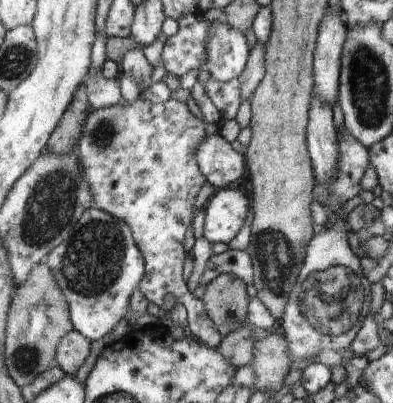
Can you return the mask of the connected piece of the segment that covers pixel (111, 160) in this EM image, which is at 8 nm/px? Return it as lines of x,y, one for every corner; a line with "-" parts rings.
122,97
114,106
92,111
77,154
84,168
84,180
91,185
94,206
128,220
132,232
136,232
136,244
148,256
148,276
140,284
142,296
162,309
164,296
174,294
187,310
193,341
217,348
222,334
206,314
204,302
190,294
182,280
186,256
182,242
194,218
196,196
206,182
197,157
205,122
196,118
188,107
172,97
162,103
140,97
132,104

